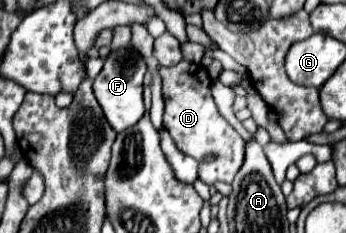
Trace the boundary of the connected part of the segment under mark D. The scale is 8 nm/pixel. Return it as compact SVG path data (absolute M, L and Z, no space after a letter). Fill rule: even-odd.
M181 61L173 67L159 67L159 75L163 81L163 127L171 133L175 145L185 153L201 161L199 179L207 185L217 181L231 183L239 165L245 157L245 141L241 135L221 117L217 105L211 95L211 77L203 65ZM213 153L217 159L213 163L203 163L203 157Z

